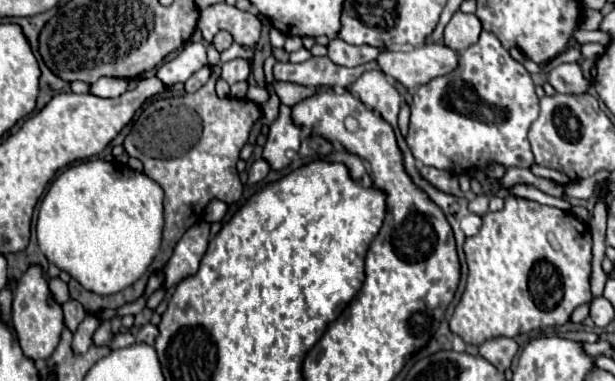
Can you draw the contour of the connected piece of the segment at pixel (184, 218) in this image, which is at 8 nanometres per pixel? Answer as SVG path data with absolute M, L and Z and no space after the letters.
M217 67L213 69L211 79L195 95L153 101L141 111L125 137L123 147L129 157L137 157L143 163L143 173L157 181L165 191L163 243L149 273L165 267L181 235L203 219L203 211L211 199L235 203L243 193L235 163L239 161L239 151L247 143L251 127L261 117L261 111L249 99L219 99L215 95L215 77Z

